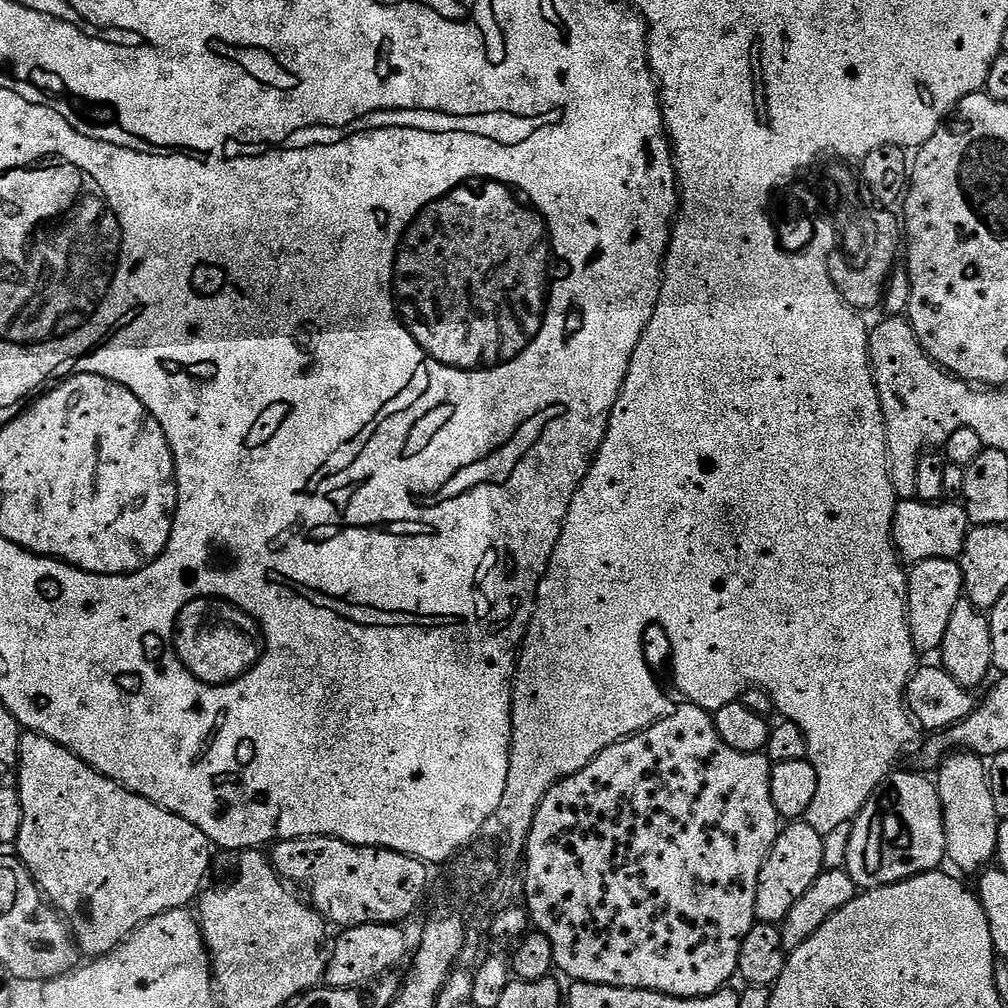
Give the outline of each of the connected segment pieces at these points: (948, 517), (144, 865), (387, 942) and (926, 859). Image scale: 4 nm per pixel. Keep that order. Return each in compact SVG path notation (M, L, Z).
M915 498L900 500L892 519L892 542L896 545L901 561L909 565L920 564L930 558L956 560L964 550L969 531L968 516L960 502L925 504Z
M25 731L20 737L19 780L18 791L22 798L22 830L18 830L18 838L14 845L15 855L24 863L26 870L32 875L48 903L60 913L61 917L66 918L70 925L72 939L76 941L77 949L85 957L97 958L111 954L146 921L175 908L188 908L201 895L202 889L205 887L204 875L207 874L208 867L212 864L214 845L208 841L206 834L202 834L202 830L198 830L198 826L194 826L194 822L186 822L186 818L178 818L178 814L170 814L170 810L162 810L162 806L158 806L154 802L126 790L118 782L98 774L89 764L82 762L82 758L78 758L58 742L37 732Z
M367 924L366 926L354 926L343 929L336 940L336 945L331 945L330 959L327 961L323 983L329 988L359 988L361 984L377 980L380 976L387 976L405 960L410 952L408 940L404 937L403 927L394 924Z
M893 771L874 790L863 810L856 815L850 825L848 836L848 864L846 871L854 878L857 889L881 888L887 884L897 884L899 880L909 880L924 872L935 872L946 860L946 834L944 833L944 804L935 783L919 776L916 772Z

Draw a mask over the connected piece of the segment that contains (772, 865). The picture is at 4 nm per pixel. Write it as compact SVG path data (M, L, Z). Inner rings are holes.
M792 822L781 827L774 846L762 866L762 874L758 874L758 890L756 891L756 919L762 924L781 925L790 914L790 906L810 890L820 873L825 871L824 864L825 837L814 830L814 826L803 822Z

